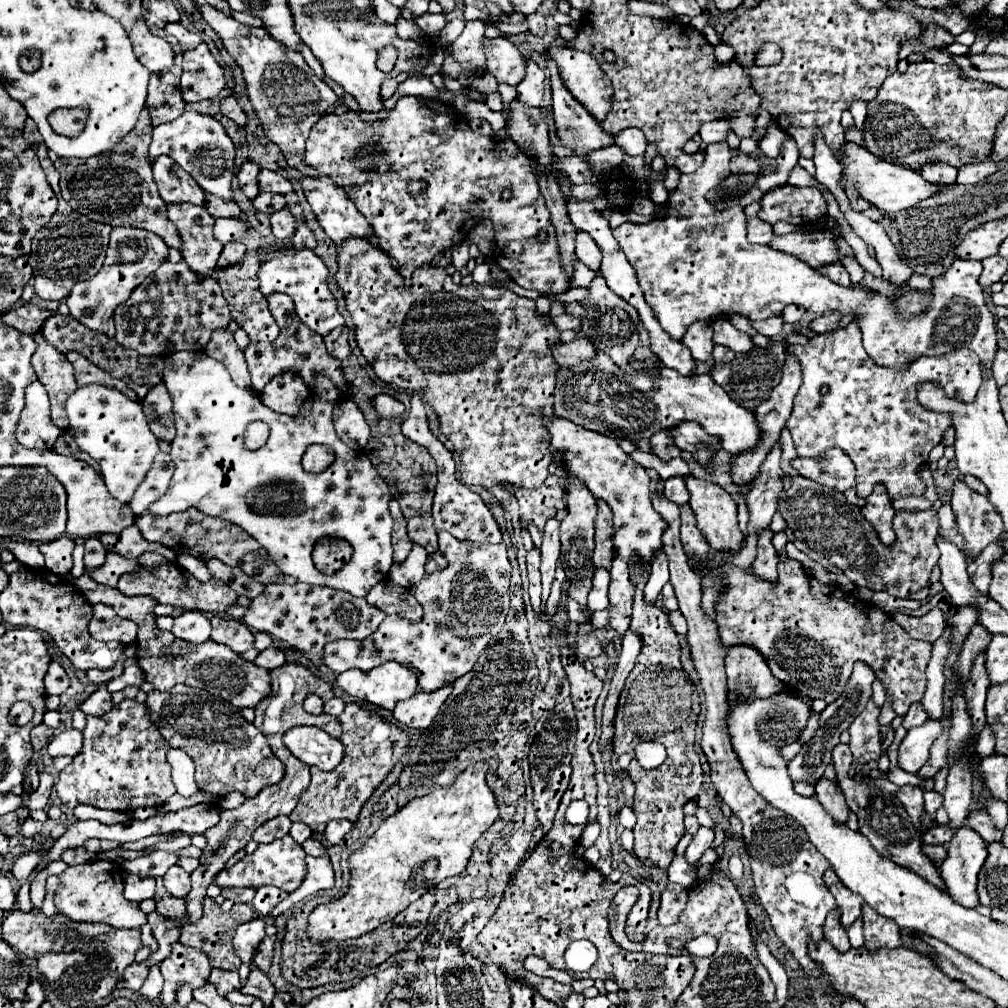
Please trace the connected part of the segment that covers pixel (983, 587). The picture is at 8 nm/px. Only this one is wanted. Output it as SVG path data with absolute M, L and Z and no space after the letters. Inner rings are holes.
M992 542L988 548L984 548L984 552L980 552L980 556L972 564L968 564L970 580L972 580L972 584L976 586L978 592L988 594L988 586L990 586L990 580L992 580L990 562L1000 558L1002 554L1004 554L1004 550L998 546L998 542Z

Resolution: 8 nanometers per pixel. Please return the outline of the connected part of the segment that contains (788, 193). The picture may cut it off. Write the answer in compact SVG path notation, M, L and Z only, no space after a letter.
M790 184L766 192L758 210L758 218L768 224L784 220L796 226L816 222L826 214L826 200L818 188L796 188Z

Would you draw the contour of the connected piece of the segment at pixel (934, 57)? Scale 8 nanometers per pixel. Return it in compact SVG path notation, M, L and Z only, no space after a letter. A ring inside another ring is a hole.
M940 50L940 51L926 51L926 52L921 52L921 54L929 61L932 61L936 64L951 64L952 63L952 58L948 54L947 51Z

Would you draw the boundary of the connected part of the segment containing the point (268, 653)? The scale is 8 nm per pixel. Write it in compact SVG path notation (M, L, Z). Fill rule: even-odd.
M266 648L266 650L262 650L256 656L256 660L254 660L254 664L260 666L260 668L264 668L264 670L274 670L274 668L282 666L284 662L286 662L284 652L278 650L278 648Z

